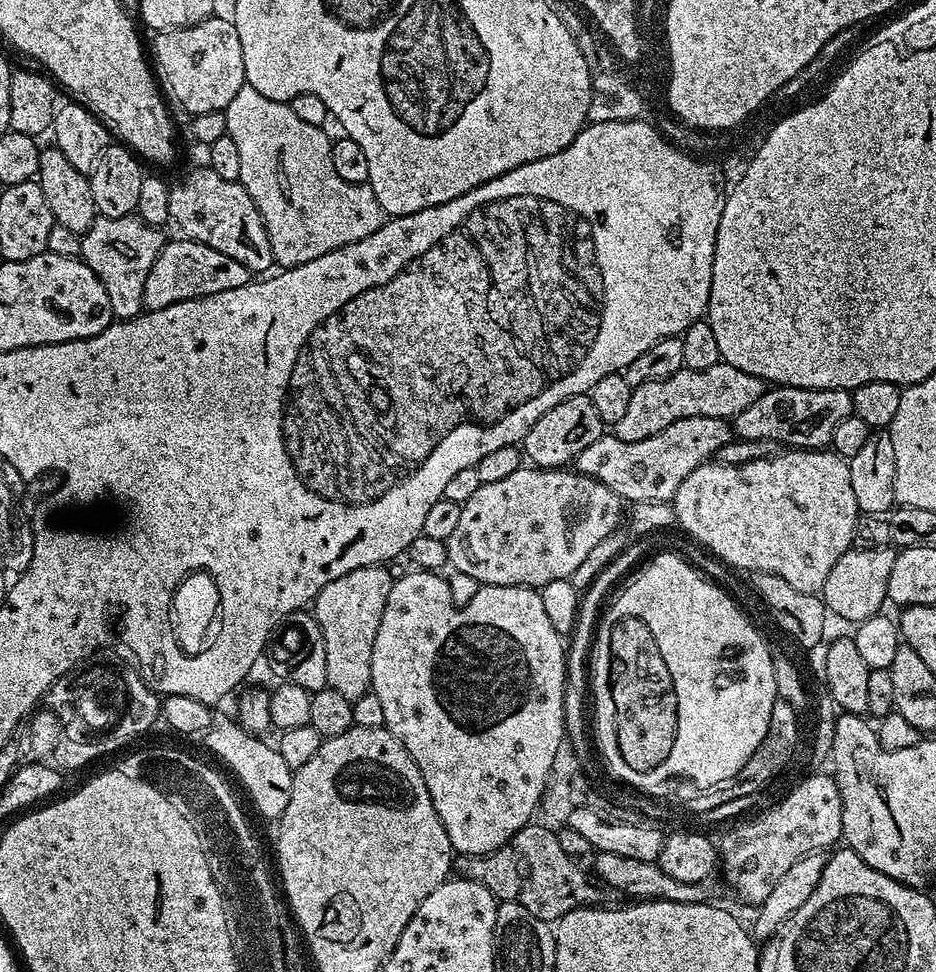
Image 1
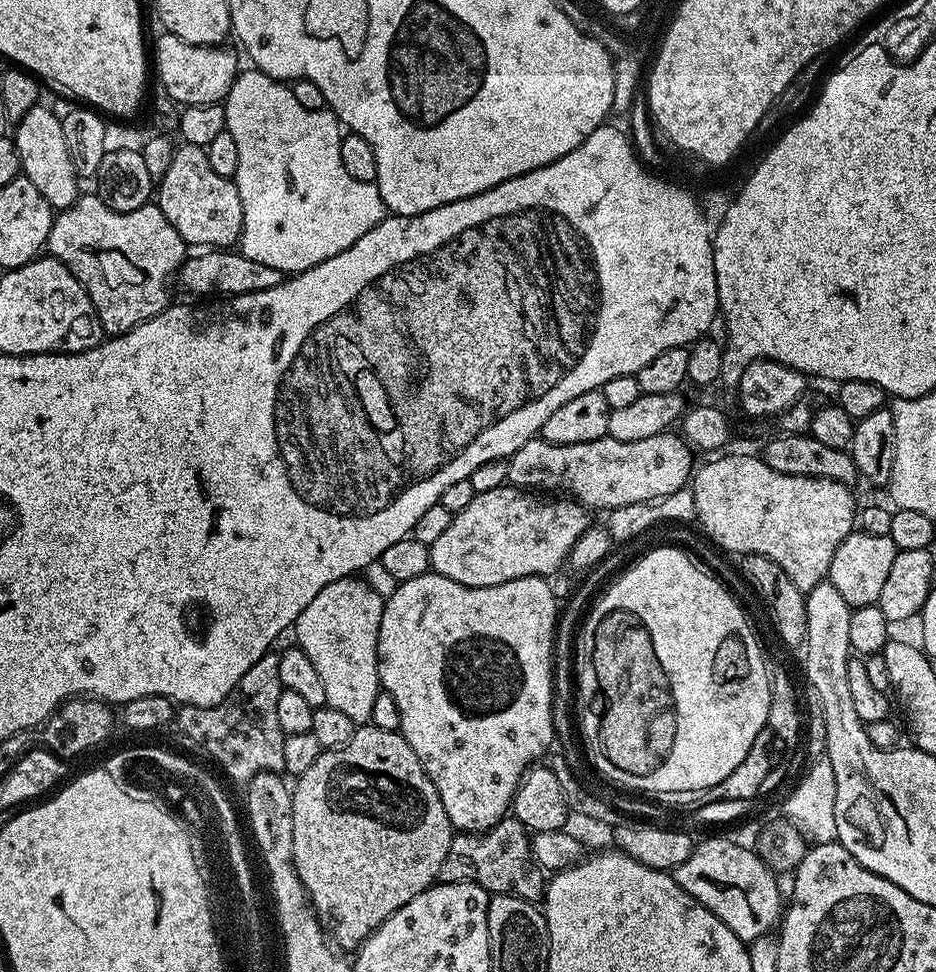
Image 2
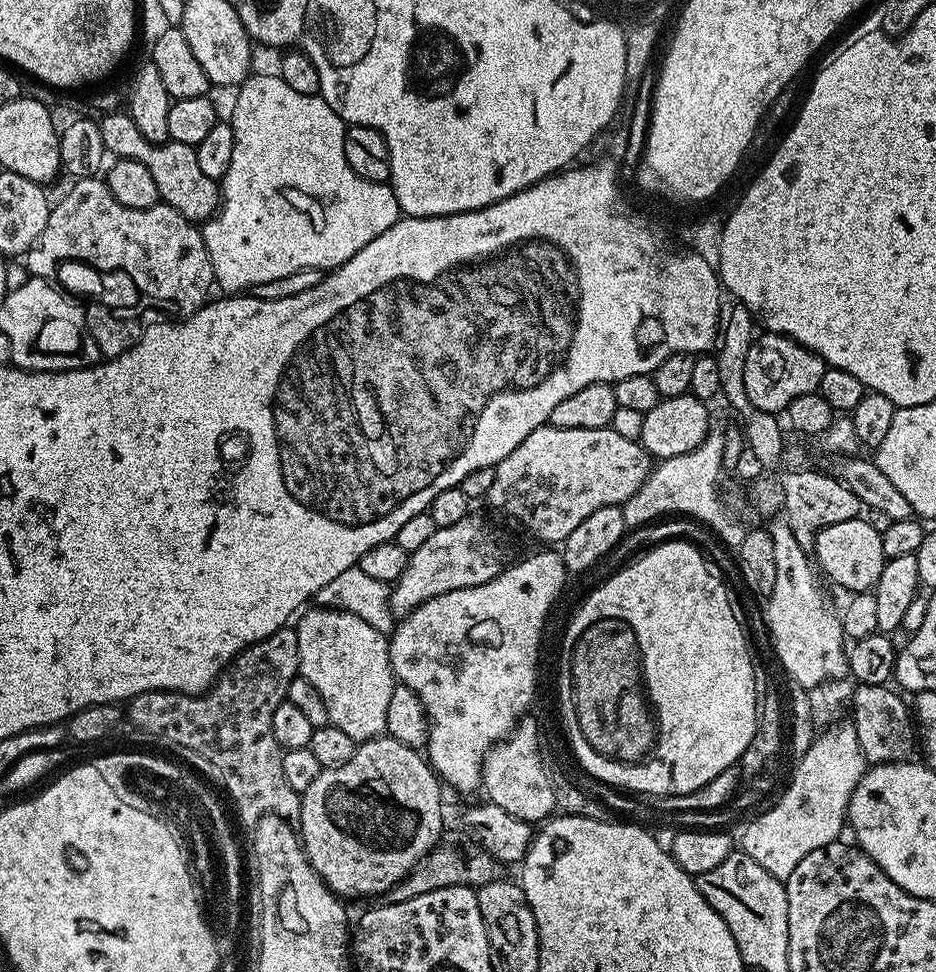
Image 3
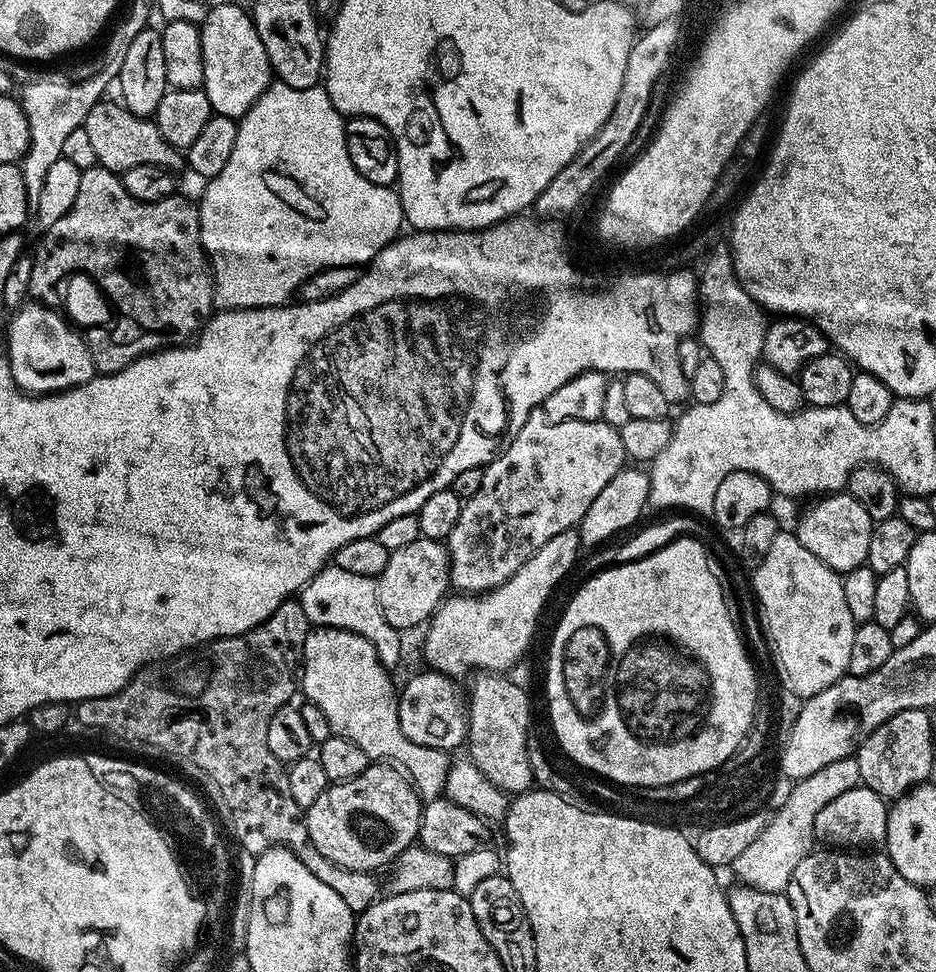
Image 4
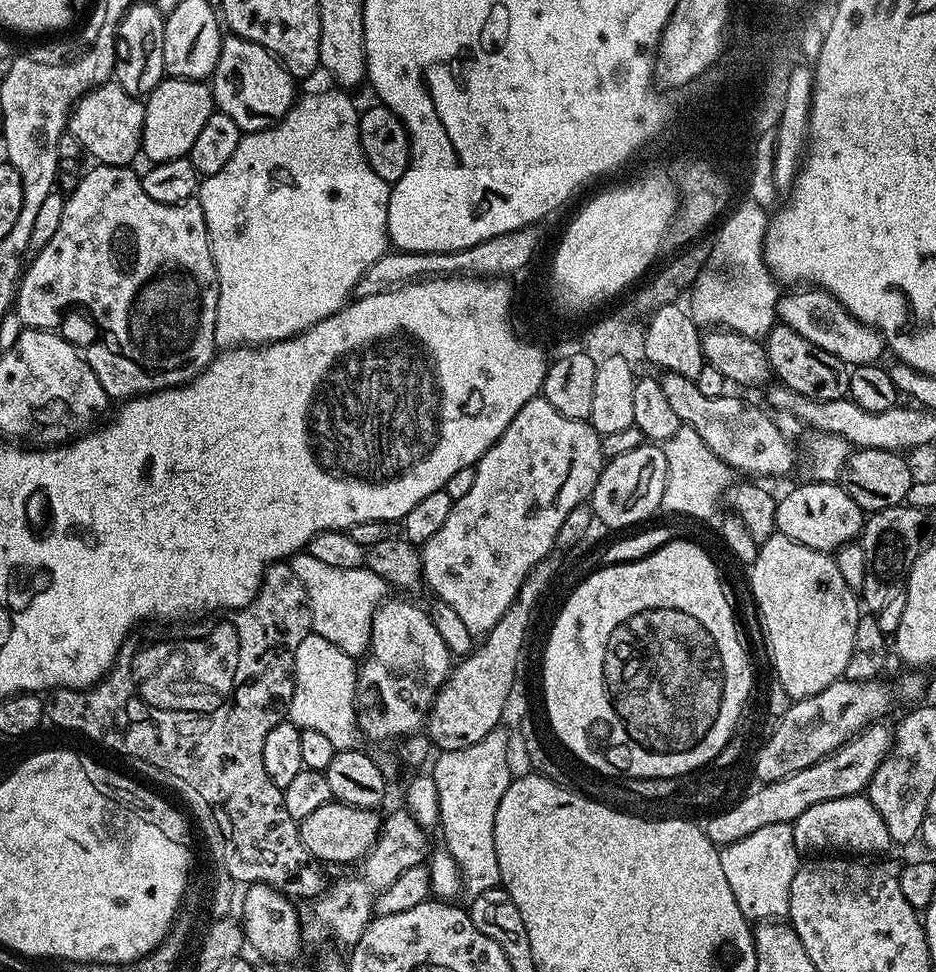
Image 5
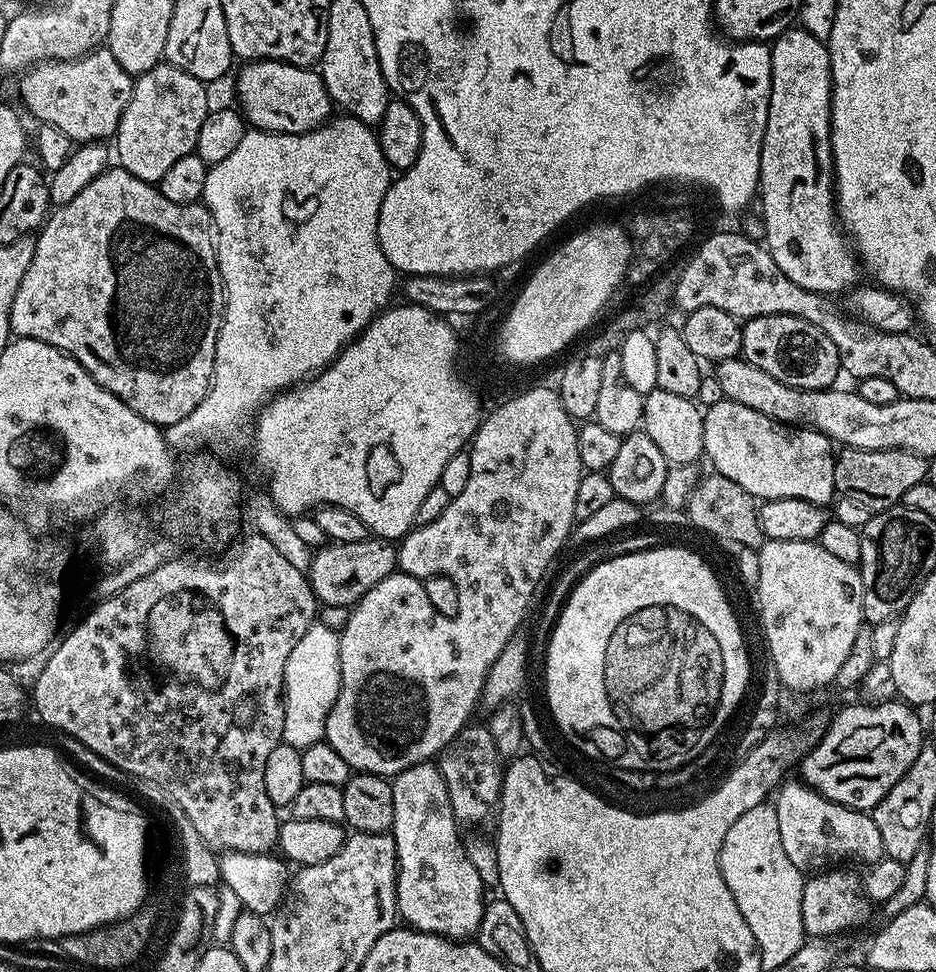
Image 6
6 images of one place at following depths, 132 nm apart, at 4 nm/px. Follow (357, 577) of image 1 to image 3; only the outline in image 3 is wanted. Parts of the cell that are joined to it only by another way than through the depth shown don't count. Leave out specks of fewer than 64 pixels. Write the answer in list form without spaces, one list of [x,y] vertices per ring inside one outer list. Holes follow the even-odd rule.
[[[309,607],[295,621],[294,627],[298,634],[299,675],[304,676],[306,682],[310,682],[314,690],[318,690],[318,694],[322,694],[322,702],[326,702],[328,724],[343,730],[345,734],[350,734],[350,738],[357,742],[385,735],[388,730],[386,709],[390,706],[390,694],[398,683],[396,677],[392,675],[390,666],[389,637],[374,629],[358,615],[342,608]]]

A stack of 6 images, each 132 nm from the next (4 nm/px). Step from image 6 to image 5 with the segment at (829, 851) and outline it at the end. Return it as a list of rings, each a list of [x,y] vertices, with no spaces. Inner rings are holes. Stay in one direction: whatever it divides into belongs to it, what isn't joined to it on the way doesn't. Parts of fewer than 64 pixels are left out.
[[[849,798],[810,806],[810,810],[806,810],[806,814],[799,816],[792,824],[796,847],[804,854],[820,854],[825,850],[835,850],[840,854],[887,853],[884,851],[887,848],[891,849],[893,843],[890,830],[886,830],[886,822],[882,822],[882,814],[878,814],[878,810],[874,810],[872,804],[867,802],[859,804],[860,802],[859,799]],[[823,848],[828,849],[823,850]]]

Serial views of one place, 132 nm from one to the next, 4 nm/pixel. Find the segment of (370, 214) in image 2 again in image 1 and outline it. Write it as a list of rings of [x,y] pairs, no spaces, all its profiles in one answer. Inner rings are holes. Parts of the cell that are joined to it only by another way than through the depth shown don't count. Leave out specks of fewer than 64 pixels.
[[[245,82],[238,94],[230,98],[224,113],[227,136],[234,138],[242,161],[239,181],[250,198],[254,198],[264,218],[272,242],[273,259],[277,265],[280,264],[281,269],[296,268],[314,258],[322,258],[322,254],[358,242],[384,225],[386,213],[378,198],[374,198],[374,190],[367,184],[351,184],[338,178],[332,161],[332,140],[327,136],[327,131],[318,126],[310,126],[310,122],[302,122],[302,118],[294,114],[291,103],[266,98],[266,94],[258,94],[258,90]]]

